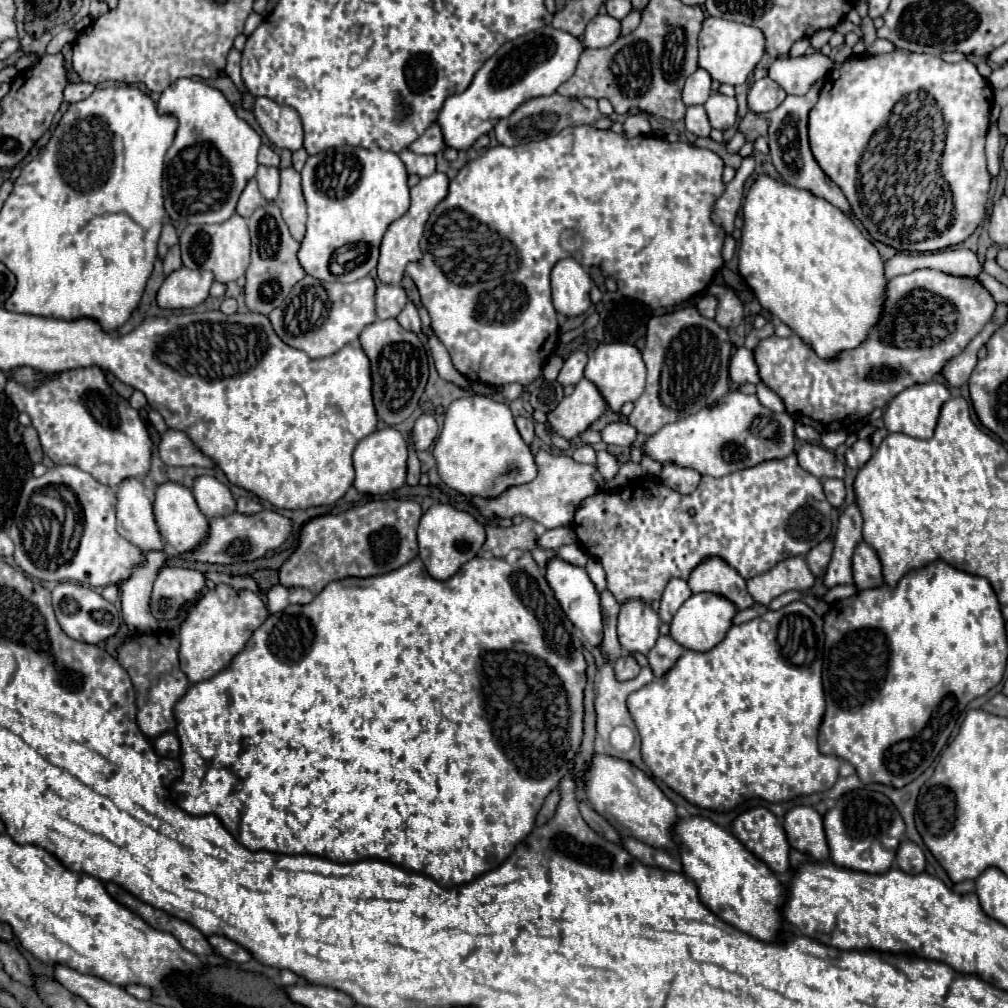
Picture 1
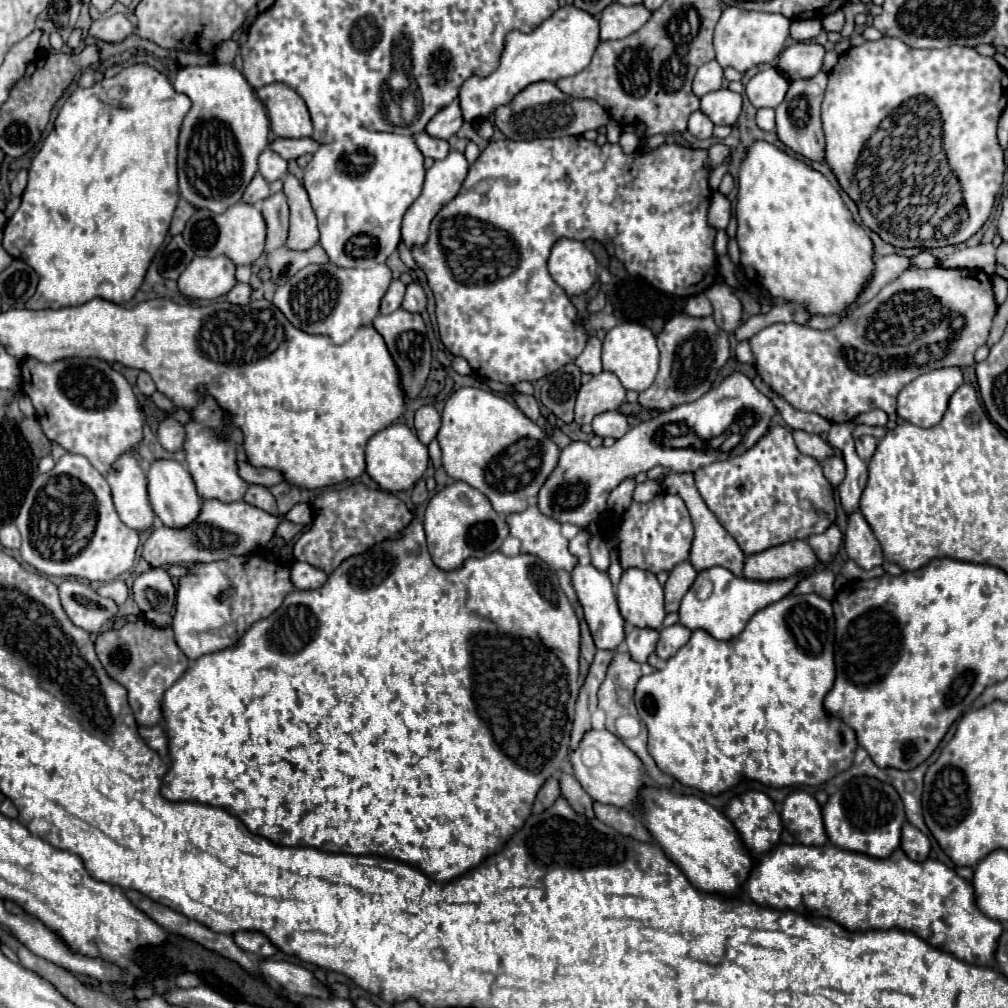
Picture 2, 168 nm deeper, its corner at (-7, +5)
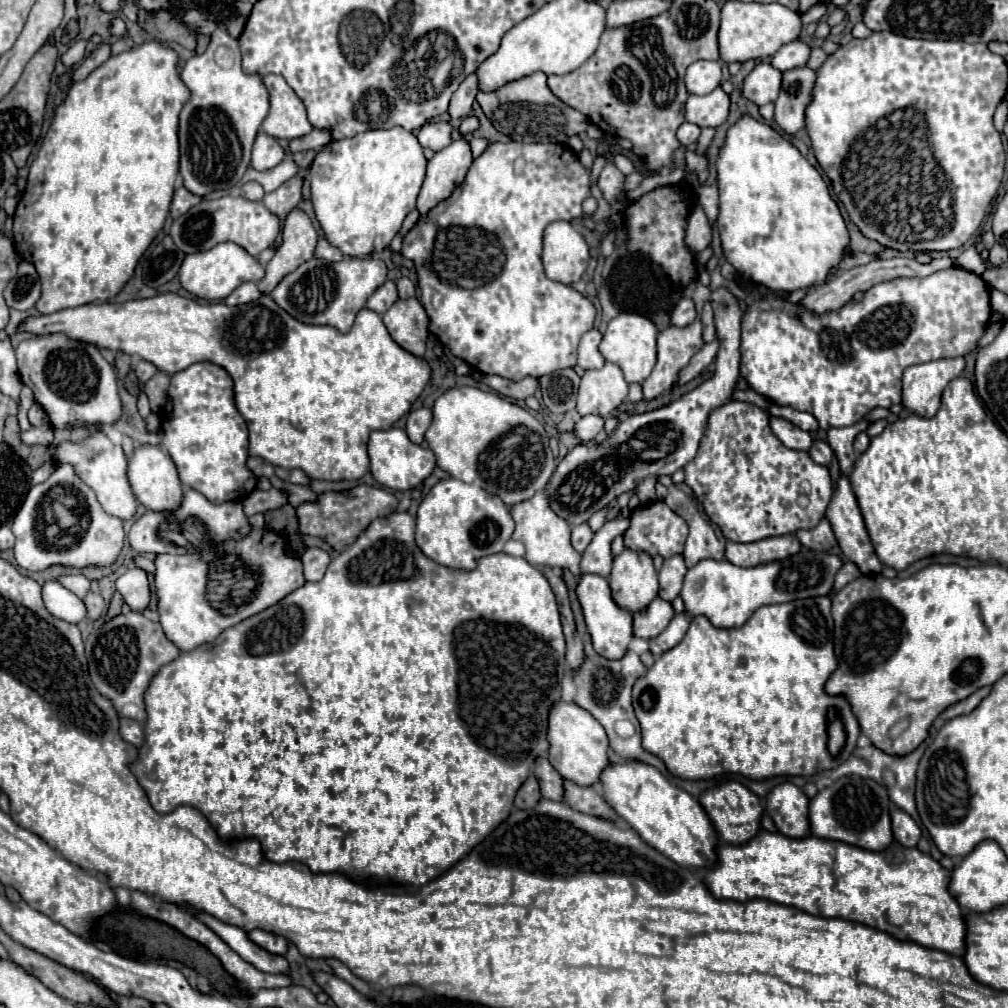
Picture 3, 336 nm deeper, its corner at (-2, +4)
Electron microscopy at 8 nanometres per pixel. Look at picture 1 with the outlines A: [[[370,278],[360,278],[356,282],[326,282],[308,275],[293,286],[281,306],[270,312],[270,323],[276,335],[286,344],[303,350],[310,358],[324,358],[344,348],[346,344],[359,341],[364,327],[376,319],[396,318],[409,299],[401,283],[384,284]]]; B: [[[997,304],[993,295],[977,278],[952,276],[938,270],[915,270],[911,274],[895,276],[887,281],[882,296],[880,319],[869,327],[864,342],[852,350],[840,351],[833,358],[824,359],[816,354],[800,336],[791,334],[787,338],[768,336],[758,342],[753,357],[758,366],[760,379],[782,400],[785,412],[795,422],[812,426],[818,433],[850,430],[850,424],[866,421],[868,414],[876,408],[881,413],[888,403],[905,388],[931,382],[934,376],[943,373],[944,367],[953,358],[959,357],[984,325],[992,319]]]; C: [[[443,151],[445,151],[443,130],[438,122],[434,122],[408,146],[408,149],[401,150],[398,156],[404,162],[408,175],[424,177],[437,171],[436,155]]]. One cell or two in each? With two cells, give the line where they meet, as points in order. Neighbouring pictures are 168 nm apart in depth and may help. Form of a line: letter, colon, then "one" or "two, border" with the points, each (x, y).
A: two, border (378, 282), (374, 295), (374, 310), (377, 318)
B: one
C: two, border (408, 149), (416, 153), (435, 155)

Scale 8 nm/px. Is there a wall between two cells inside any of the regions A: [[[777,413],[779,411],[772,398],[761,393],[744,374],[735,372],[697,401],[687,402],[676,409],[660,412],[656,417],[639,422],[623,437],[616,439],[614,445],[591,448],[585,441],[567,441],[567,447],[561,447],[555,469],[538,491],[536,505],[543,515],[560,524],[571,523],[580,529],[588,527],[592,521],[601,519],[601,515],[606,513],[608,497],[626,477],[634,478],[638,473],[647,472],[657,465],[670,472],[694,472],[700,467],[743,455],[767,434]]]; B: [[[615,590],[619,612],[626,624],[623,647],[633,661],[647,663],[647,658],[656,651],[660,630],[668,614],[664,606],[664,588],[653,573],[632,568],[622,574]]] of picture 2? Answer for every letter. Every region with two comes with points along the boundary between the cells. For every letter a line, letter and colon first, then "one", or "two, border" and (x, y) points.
A: one
B: two, border (626, 626), (643, 628), (659, 630)

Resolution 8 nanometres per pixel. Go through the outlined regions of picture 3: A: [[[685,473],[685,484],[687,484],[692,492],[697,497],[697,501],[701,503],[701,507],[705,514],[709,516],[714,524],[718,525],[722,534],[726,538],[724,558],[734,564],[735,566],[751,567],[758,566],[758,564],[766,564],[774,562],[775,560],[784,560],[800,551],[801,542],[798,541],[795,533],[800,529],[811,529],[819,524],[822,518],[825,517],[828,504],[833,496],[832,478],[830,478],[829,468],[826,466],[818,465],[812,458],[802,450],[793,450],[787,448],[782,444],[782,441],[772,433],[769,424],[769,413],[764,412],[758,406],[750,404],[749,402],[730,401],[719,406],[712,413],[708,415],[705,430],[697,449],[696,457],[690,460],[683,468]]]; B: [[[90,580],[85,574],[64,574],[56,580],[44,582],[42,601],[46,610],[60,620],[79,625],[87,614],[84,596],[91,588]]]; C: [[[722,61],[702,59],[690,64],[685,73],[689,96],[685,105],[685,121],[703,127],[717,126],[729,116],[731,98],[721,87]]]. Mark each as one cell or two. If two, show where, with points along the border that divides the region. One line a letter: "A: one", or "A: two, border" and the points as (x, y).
A: two, border (794, 534), (783, 533), (746, 542), (727, 541)
B: two, border (54, 580), (68, 589), (81, 599)
C: two, border (720, 87), (715, 87), (704, 94), (689, 94)

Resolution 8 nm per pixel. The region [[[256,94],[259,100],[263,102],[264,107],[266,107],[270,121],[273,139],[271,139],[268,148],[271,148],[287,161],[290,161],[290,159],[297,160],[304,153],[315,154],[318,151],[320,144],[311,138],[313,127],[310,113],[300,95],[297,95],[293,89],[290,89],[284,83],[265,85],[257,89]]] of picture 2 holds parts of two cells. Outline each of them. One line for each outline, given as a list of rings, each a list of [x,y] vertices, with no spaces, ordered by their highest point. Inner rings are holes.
[[[273,83],[257,89],[270,121],[271,135],[276,138],[311,138],[312,121],[305,101],[284,83]]]
[[[306,137],[303,139],[287,139],[287,138],[276,138],[271,139],[268,148],[271,148],[275,153],[278,153],[283,159],[290,161],[295,159],[304,153],[312,153],[318,151],[320,144],[313,138]]]

